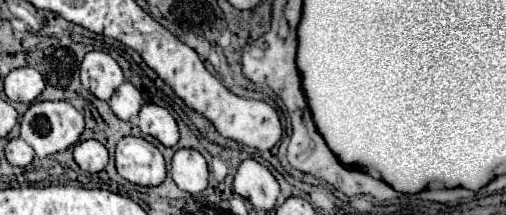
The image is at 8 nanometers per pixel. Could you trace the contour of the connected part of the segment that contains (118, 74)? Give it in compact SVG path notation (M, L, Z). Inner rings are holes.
M89 52L81 64L81 84L99 100L109 100L123 84L123 72L109 54Z

